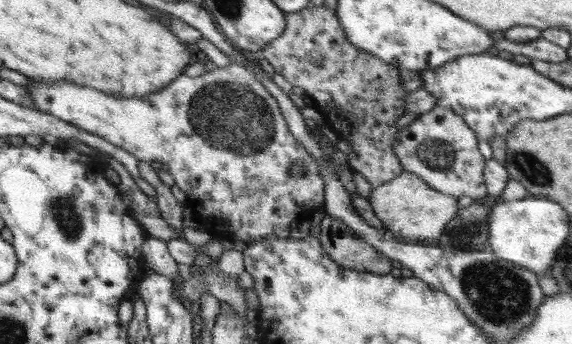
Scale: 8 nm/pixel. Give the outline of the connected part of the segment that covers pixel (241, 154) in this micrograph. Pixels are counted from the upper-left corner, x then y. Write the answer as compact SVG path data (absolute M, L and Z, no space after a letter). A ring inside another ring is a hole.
M231 62L227 67L217 67L197 77L182 74L163 90L154 92L152 95L147 95L143 98L115 97L95 88L69 84L67 80L65 80L65 82L60 80L60 82L47 84L43 80L33 79L33 83L25 86L25 88L32 94L32 99L36 104L35 108L37 110L51 114L71 125L103 137L111 144L124 148L129 152L129 154L132 154L139 160L150 163L153 161L166 163L169 166L169 174L173 176L176 186L183 190L187 195L186 206L191 208L191 210L194 210L201 228L203 227L203 229L209 232L209 234L214 238L220 240L228 239L230 241L243 240L243 242L248 244L265 237L276 236L279 238L287 238L289 237L291 222L295 222L295 220L299 220L299 218L307 218L307 216L311 216L311 214L313 214L313 212L323 204L323 181L325 180L323 175L321 175L321 164L319 163L319 160L316 160L316 157L312 156L312 153L309 153L308 149L291 134L289 127L287 127L285 118L281 116L281 112L279 112L279 108L277 108L275 98L273 98L273 96L267 92L267 89L263 84L256 79L254 73L249 71L246 67L237 65L234 62ZM295 162L304 163L304 175L301 178L297 178L297 180L289 176L289 169L293 164L295 164Z

